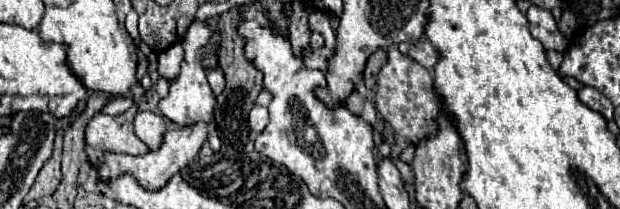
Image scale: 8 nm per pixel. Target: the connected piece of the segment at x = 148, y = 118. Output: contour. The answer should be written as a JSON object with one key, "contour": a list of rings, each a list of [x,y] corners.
{"contour":[[[138,112],[134,118],[134,132],[150,150],[158,150],[166,134],[166,122],[154,112]]]}

